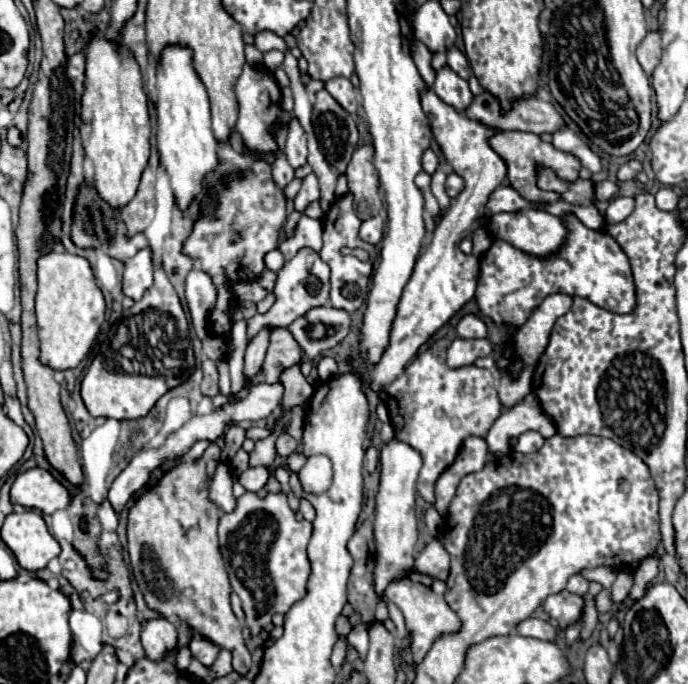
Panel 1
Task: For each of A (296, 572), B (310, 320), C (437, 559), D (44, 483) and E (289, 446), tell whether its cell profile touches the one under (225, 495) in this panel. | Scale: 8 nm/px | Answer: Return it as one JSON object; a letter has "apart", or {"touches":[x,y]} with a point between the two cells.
{"A":{"touches":[233,508]},"B":"apart","C":"apart","D":"apart","E":"apart"}

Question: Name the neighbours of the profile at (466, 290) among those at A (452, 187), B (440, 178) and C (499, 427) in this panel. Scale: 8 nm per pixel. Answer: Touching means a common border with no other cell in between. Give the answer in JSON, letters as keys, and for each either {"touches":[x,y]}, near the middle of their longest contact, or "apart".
{"A":{"touches":[463,183]},"B":{"touches":[449,206]},"C":"apart"}

